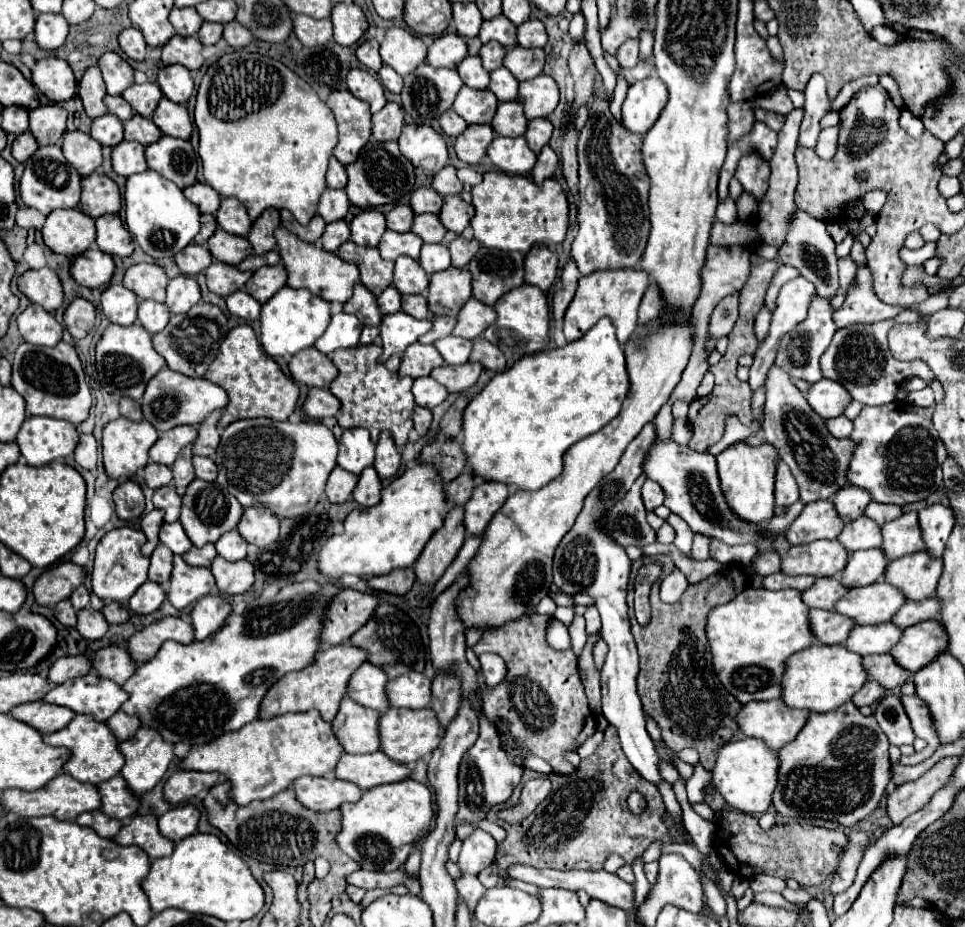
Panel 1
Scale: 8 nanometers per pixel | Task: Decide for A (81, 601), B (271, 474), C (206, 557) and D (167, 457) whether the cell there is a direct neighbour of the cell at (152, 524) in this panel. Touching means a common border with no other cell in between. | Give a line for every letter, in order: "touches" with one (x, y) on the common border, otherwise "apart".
A: apart
B: apart
C: apart
D: apart

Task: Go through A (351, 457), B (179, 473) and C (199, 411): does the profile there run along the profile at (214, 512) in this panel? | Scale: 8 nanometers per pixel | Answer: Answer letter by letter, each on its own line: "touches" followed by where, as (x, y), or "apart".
A: apart
B: touches (187, 486)
C: apart

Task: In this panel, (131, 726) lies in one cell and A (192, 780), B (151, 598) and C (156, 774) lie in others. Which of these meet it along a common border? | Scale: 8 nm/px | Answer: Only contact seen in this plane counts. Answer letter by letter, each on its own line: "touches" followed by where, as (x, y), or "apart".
A: apart
B: apart
C: touches (131, 736)

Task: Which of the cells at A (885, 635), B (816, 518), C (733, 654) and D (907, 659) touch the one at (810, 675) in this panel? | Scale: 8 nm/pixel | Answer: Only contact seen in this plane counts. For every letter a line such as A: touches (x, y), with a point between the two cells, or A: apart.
A: touches (852, 650)
B: apart
C: touches (785, 665)
D: apart

